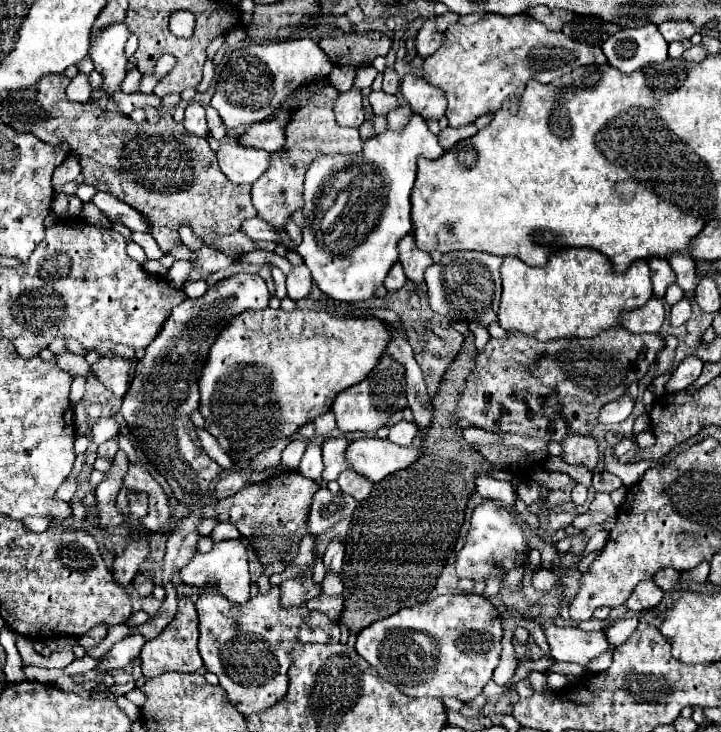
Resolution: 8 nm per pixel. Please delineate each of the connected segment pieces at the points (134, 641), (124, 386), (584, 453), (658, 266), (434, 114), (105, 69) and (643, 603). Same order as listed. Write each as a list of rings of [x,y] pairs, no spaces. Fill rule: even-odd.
[[[130,634],[126,636],[122,642],[114,644],[114,648],[110,650],[110,654],[102,660],[102,664],[98,666],[100,670],[120,670],[124,666],[128,666],[130,662],[134,662],[140,656],[142,644],[146,642],[146,638],[142,634]]]
[[[102,356],[96,364],[92,364],[92,372],[96,374],[96,378],[100,378],[100,382],[118,398],[122,398],[128,390],[128,368],[130,362],[126,358]]]
[[[578,434],[568,436],[562,442],[562,456],[560,458],[568,464],[582,464],[592,472],[600,460],[598,442],[592,436],[578,436]]]
[[[650,258],[648,260],[650,266],[650,278],[652,278],[652,288],[654,288],[654,296],[662,298],[666,288],[676,282],[676,274],[672,270],[672,266],[668,264],[668,260],[664,258]]]
[[[406,74],[402,78],[400,92],[402,92],[404,100],[408,102],[408,106],[412,108],[412,112],[422,116],[424,120],[428,120],[428,118],[440,120],[446,112],[446,98],[442,96],[442,92],[438,88],[430,86],[422,78]]]
[[[112,24],[106,26],[94,40],[94,46],[90,48],[90,58],[96,66],[96,72],[102,74],[102,90],[108,98],[112,98],[114,92],[120,90],[122,80],[126,78],[126,66],[128,58],[124,54],[124,44],[128,40],[130,32],[126,24]]]
[[[646,580],[646,582],[640,582],[630,600],[626,602],[626,606],[632,610],[632,612],[638,612],[638,610],[648,610],[648,608],[654,608],[660,600],[664,598],[664,592],[660,586],[656,586],[652,580]]]

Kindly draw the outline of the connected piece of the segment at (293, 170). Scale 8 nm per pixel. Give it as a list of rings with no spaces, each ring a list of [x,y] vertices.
[[[326,86],[318,92],[304,108],[292,112],[290,122],[286,124],[286,144],[282,150],[270,154],[270,168],[252,184],[252,204],[260,220],[266,220],[270,226],[284,230],[286,222],[296,210],[302,208],[302,188],[306,168],[314,162],[318,154],[358,154],[362,152],[362,140],[358,128],[342,128],[334,120],[332,104],[338,98],[338,90]]]

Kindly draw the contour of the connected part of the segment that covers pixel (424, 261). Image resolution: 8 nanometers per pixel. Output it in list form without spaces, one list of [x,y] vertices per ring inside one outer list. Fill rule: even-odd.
[[[408,232],[406,238],[402,238],[398,242],[398,260],[400,264],[404,266],[404,272],[406,276],[414,282],[414,284],[420,284],[424,280],[424,270],[432,264],[432,258],[430,254],[422,252],[416,248],[414,244],[414,234]]]

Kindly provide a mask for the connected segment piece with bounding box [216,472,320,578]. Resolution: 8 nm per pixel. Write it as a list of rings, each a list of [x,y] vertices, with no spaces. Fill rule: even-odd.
[[[284,472],[260,484],[246,486],[224,500],[218,500],[216,516],[218,520],[236,524],[264,566],[284,562],[284,566],[298,566],[300,576],[306,578],[312,576],[312,566],[316,562],[316,536],[306,532],[306,516],[310,512],[312,496],[318,488],[320,486],[314,480],[308,480],[298,472]]]

